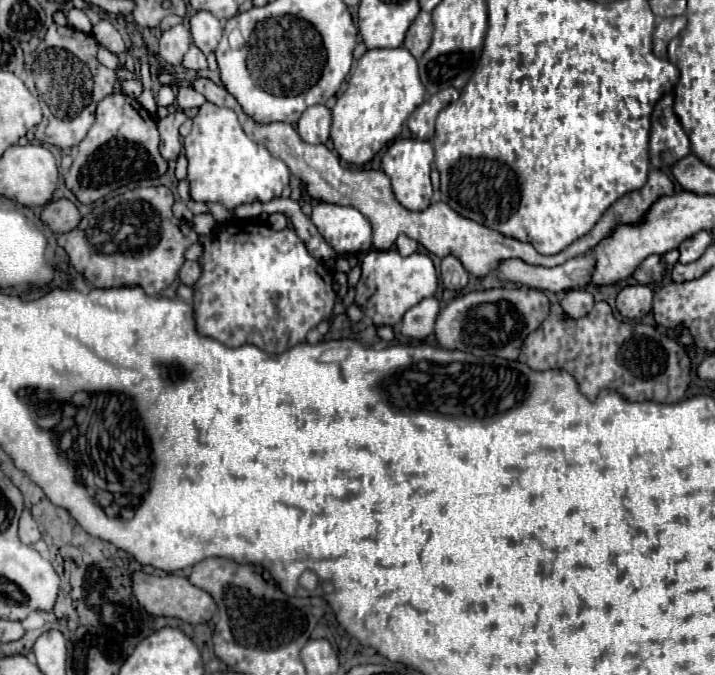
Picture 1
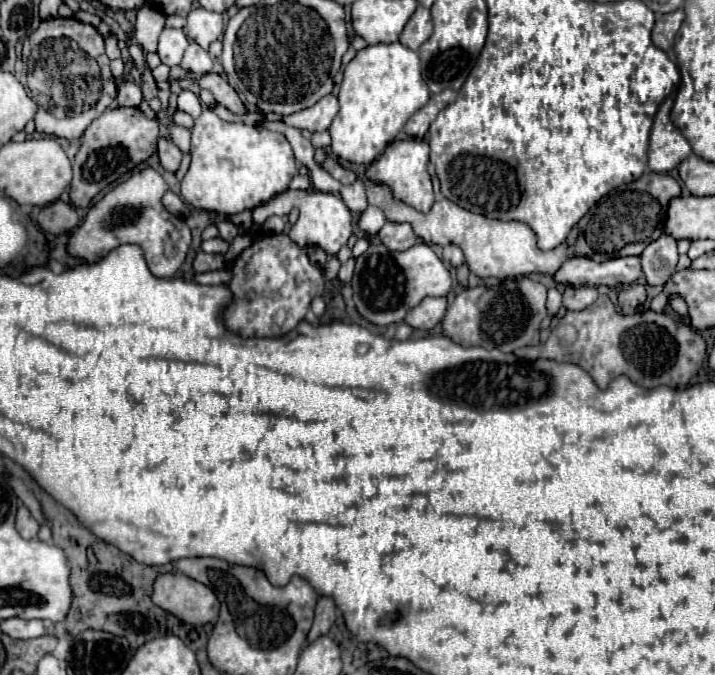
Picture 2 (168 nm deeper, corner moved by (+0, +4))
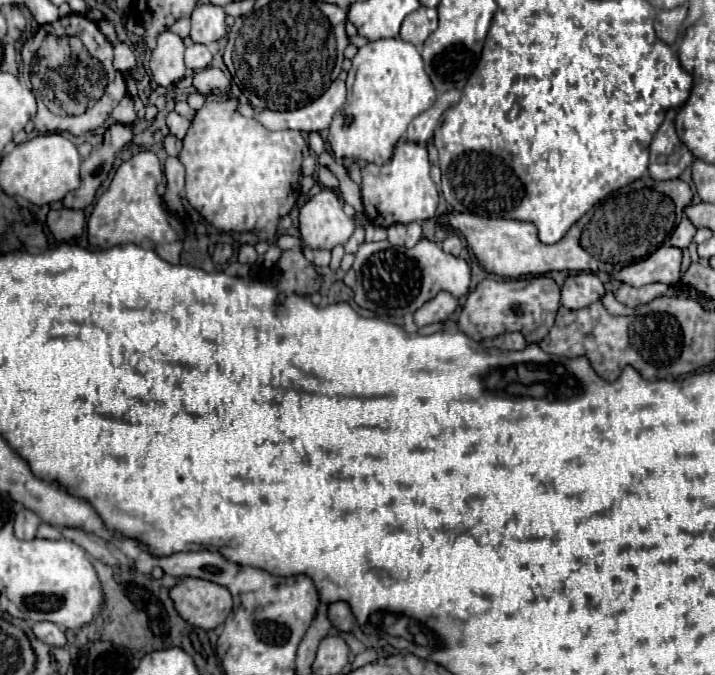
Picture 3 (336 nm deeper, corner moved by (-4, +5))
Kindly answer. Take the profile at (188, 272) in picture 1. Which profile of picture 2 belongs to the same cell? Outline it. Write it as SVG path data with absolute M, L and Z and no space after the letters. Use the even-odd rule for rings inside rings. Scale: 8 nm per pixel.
M198 251L192 263L194 273L206 273L206 271L216 271L224 267L224 257L222 255L210 255L204 251Z

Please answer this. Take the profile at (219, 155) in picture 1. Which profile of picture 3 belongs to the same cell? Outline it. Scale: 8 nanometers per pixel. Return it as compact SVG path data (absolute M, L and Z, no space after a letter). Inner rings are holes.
M232 96L210 98L196 112L178 154L186 168L186 200L220 232L254 232L260 240L274 240L278 220L294 208L300 196L300 164L306 140L298 130L266 130L256 118L242 116L236 110L238 104L240 102Z

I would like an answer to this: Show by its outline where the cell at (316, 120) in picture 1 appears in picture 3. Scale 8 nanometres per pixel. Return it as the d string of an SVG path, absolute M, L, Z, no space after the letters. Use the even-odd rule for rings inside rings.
M334 80L330 88L310 102L308 106L302 106L292 112L272 112L262 110L256 114L256 118L268 128L268 130L300 130L300 132L322 132L330 126L332 116L342 108L346 102L346 86L342 80Z

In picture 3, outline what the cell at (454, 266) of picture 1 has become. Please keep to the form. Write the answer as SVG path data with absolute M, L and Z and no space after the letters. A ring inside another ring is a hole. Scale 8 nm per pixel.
M448 234L448 238L442 242L442 248L444 248L448 254L458 256L460 250L462 250L462 242L460 242L458 234Z

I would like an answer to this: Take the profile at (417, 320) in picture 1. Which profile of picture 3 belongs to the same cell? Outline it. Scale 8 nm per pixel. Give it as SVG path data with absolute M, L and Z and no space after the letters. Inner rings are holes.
M440 292L436 298L428 300L420 310L414 312L414 322L418 328L434 322L442 322L456 310L456 306L458 306L458 300L452 294Z

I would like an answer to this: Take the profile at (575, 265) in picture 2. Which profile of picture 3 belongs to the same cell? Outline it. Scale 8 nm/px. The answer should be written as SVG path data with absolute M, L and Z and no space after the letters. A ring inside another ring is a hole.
M660 246L648 258L634 262L632 266L626 266L624 270L620 270L616 278L630 286L646 286L652 282L674 286L674 284L680 284L682 280L680 264L682 264L680 248Z

